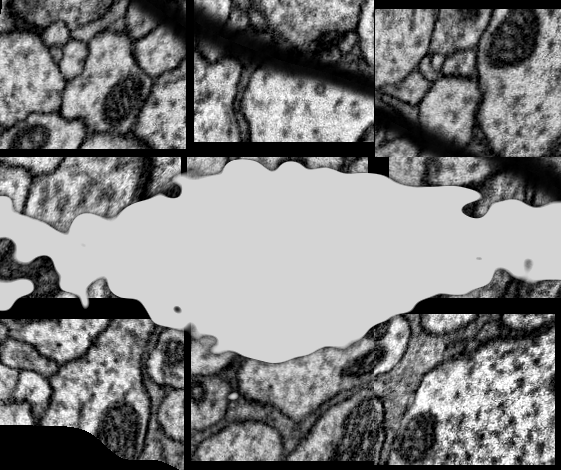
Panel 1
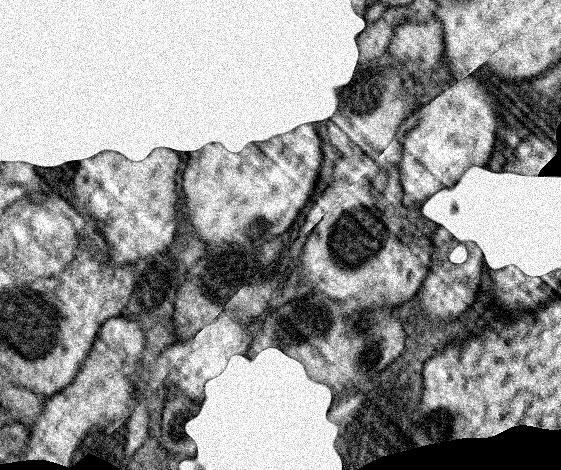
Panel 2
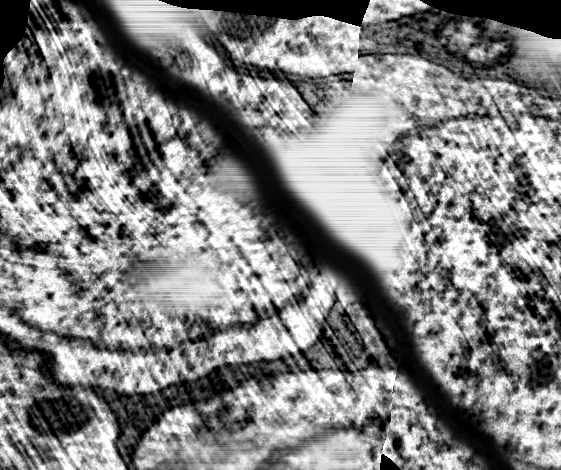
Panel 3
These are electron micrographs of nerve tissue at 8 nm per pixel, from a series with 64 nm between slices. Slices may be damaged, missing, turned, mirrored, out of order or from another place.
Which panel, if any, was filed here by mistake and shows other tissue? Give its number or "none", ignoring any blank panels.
3

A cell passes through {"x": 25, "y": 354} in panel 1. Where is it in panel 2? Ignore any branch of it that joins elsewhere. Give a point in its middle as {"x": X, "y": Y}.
{"x": 21, "y": 405}

